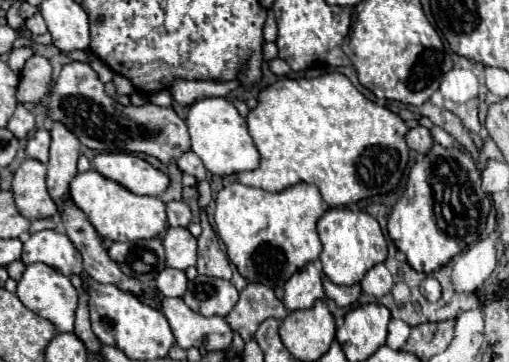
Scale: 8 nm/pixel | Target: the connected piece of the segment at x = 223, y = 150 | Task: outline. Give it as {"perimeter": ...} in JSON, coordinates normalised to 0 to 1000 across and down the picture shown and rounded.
{"perimeter":[[[397,268],[369,296],[365,345],[377,384],[377,417],[401,445],[401,461],[432,489],[452,478],[503,467],[511,428],[483,356],[483,329],[440,268]]]}

